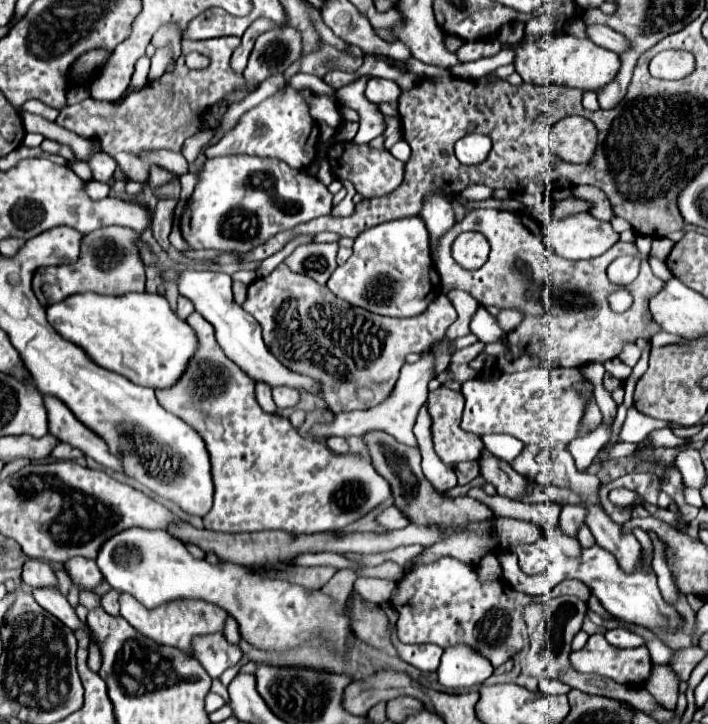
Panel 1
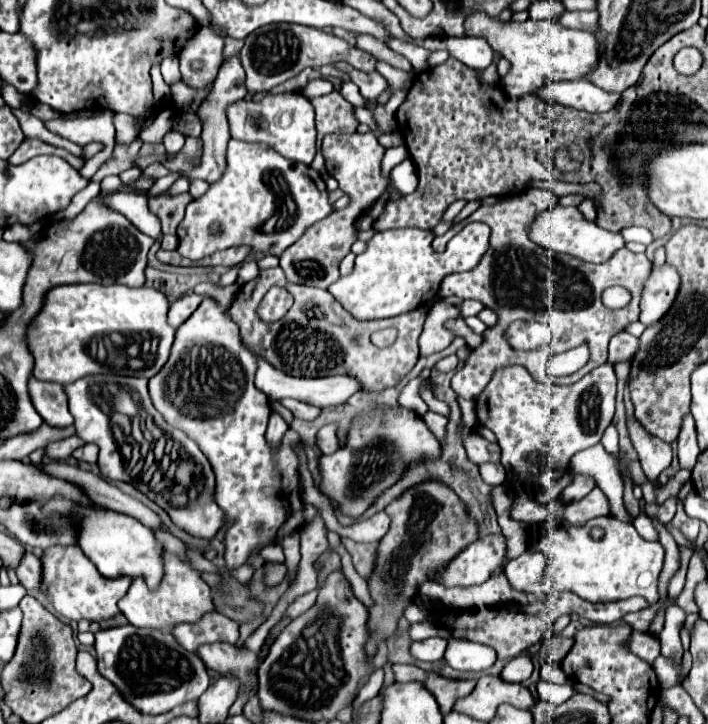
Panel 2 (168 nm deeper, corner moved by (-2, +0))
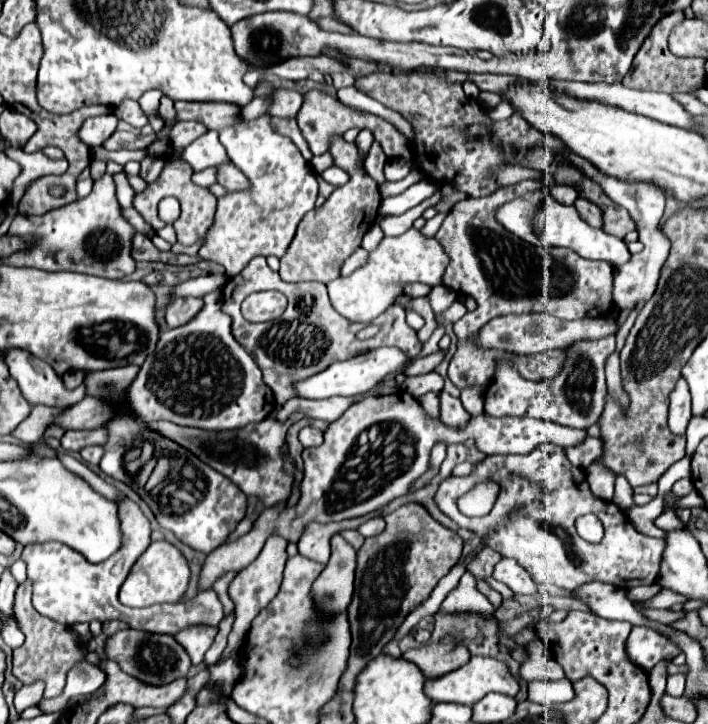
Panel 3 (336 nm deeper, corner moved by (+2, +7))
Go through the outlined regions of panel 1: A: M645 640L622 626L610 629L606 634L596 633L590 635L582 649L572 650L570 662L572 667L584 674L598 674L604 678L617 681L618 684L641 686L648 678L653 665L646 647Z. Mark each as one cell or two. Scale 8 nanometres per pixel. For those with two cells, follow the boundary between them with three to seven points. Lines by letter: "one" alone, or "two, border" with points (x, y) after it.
A: two, border (605, 635), (604, 637), (609, 642), (619, 648), (639, 647), (645, 644)

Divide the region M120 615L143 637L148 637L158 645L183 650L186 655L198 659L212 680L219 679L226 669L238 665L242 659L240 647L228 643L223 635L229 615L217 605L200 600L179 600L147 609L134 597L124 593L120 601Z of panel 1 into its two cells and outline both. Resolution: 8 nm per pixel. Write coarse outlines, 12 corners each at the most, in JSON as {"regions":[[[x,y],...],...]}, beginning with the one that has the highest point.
{"regions":[[[121,596],[120,615],[143,637],[193,657],[194,639],[223,634],[224,609],[200,600],[147,609]],[[223,634],[196,637],[193,658],[212,680],[238,665]]]}

